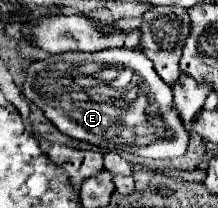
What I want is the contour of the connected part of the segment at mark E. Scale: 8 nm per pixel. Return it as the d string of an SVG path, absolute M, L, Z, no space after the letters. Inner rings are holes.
M104 49L104 51L96 51L96 53L60 53L60 55L50 55L46 59L40 59L40 61L34 61L30 67L28 67L28 75L26 75L26 81L22 83L24 87L24 95L26 99L30 99L38 109L42 109L42 113L68 137L72 139L80 139L80 141L86 141L86 143L92 143L100 149L106 149L106 151L126 151L126 153L136 153L140 157L150 157L150 159L168 159L168 157L180 157L184 151L186 151L186 145L188 145L188 133L184 129L184 125L180 125L180 117L176 115L174 111L174 103L172 103L172 89L158 77L158 73L154 71L152 67L152 61L140 51L140 49ZM94 65L106 65L104 69L94 69Z

